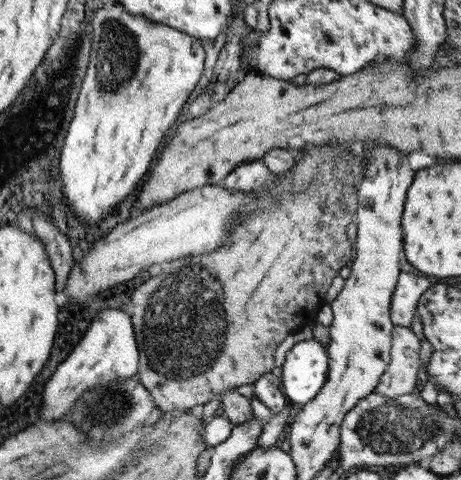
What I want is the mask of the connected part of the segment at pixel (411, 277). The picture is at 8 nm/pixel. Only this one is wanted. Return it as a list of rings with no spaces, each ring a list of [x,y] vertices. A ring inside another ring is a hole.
[[[399,272],[389,303],[389,319],[393,325],[409,327],[418,298],[428,289],[429,285],[429,280],[424,279],[423,276]]]

